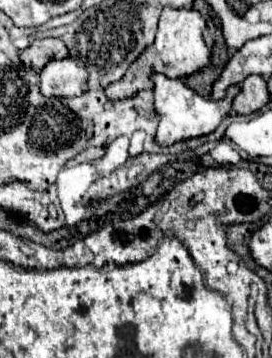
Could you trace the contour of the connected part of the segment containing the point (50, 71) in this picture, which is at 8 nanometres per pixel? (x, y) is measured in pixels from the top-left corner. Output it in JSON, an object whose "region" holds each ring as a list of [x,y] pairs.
{"region":[[[71,57],[49,61],[41,71],[41,93],[45,97],[75,97],[87,87],[87,69],[77,67]]]}

